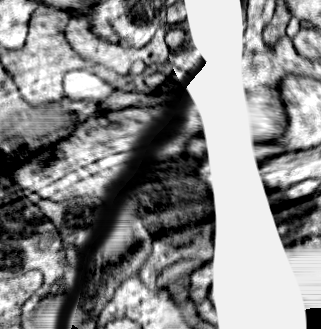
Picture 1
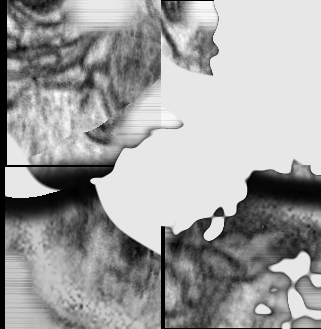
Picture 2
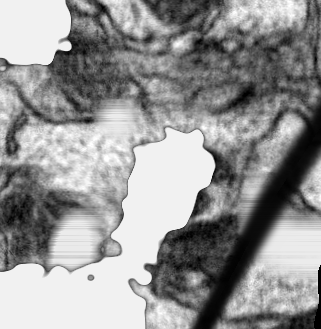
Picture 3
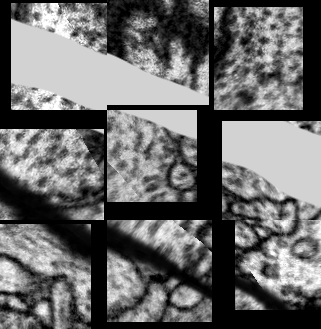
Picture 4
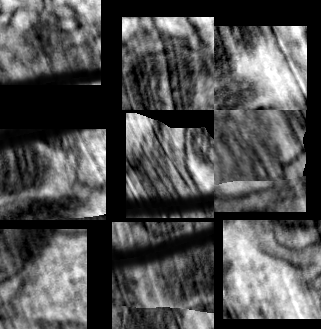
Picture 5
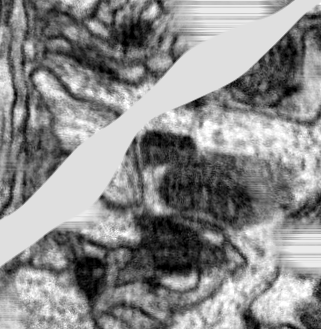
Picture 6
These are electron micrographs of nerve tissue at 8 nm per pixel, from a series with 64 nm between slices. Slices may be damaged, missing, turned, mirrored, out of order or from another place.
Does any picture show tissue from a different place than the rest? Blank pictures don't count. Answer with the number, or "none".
4

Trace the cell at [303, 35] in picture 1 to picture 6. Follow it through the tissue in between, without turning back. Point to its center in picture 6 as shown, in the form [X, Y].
[33, 48]

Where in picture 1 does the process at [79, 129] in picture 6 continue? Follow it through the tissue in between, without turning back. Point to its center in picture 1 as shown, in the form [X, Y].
[320, 113]

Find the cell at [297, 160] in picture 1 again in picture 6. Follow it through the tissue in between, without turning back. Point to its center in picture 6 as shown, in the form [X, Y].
[100, 224]

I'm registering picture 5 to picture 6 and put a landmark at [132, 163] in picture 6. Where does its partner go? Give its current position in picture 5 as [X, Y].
[73, 147]

